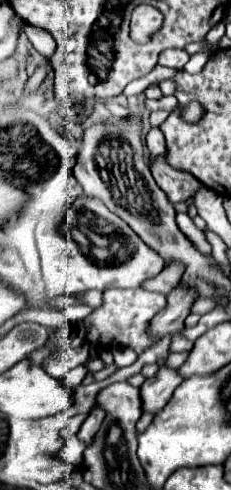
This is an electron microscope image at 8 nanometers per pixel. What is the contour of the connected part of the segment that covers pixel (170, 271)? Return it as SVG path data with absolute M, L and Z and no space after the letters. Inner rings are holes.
M171 262L171 266L167 266L157 278L145 280L145 282L141 284L141 288L145 288L145 290L155 290L155 292L161 292L161 294L169 294L169 292L177 286L181 274L183 274L181 262Z

